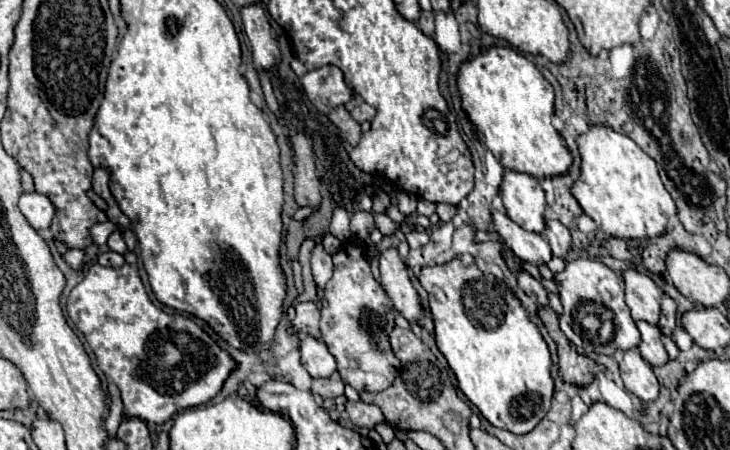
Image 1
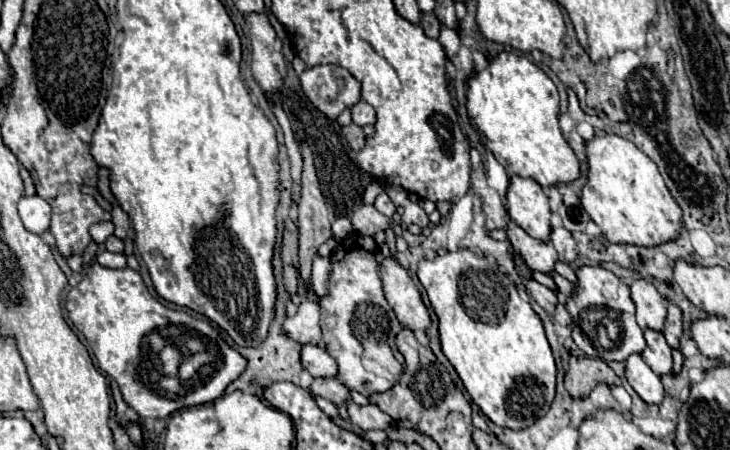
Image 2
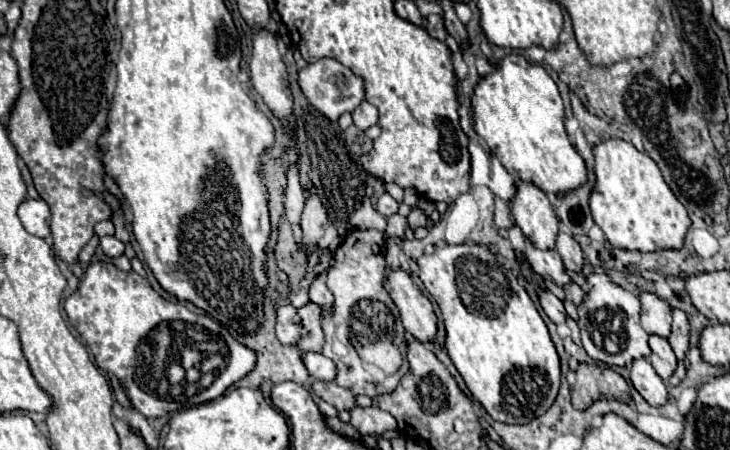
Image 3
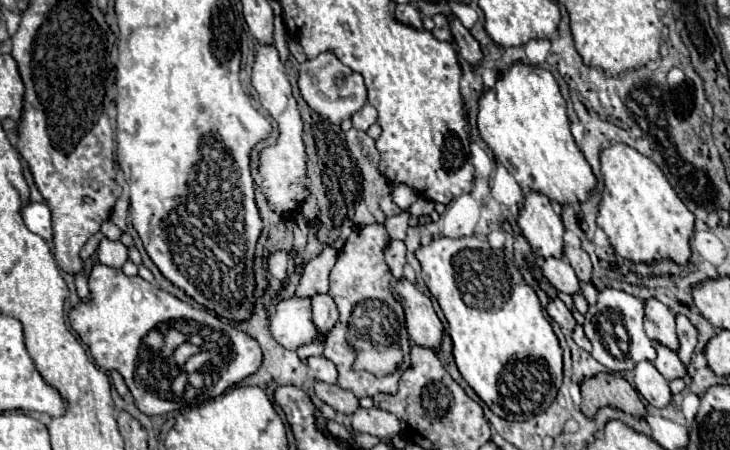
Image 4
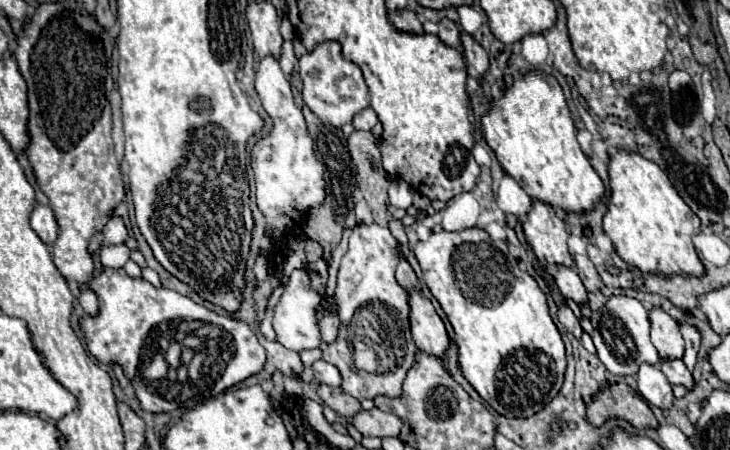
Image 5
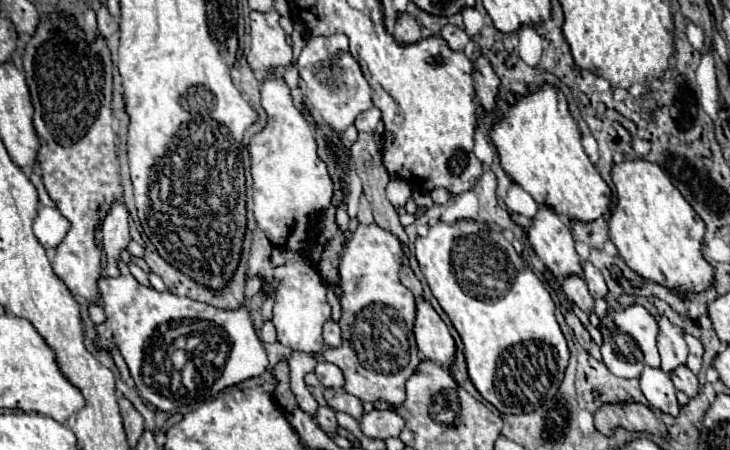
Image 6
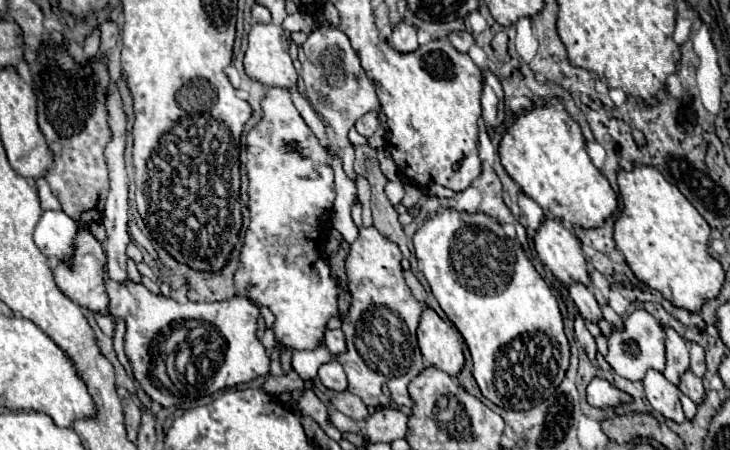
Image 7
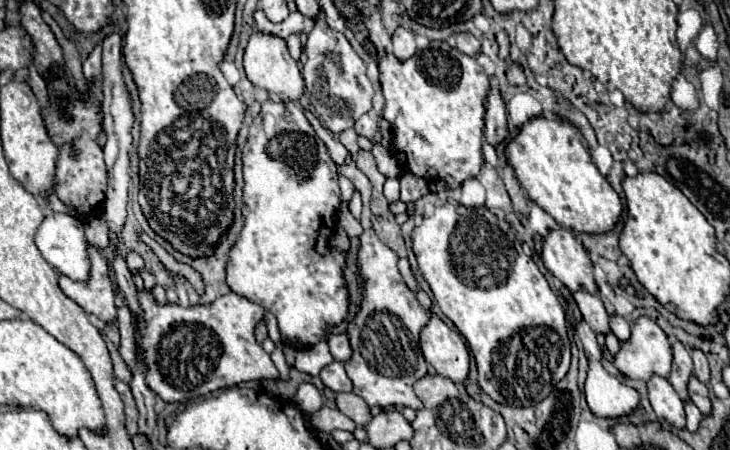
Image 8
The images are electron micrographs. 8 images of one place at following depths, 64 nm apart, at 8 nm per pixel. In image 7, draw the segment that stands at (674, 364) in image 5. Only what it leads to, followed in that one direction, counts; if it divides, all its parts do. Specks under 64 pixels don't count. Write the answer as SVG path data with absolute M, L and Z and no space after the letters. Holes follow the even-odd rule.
M690 370L680 380L680 392L686 394L694 404L702 404L704 396L706 396L706 390L704 390L702 380L698 376L694 376Z

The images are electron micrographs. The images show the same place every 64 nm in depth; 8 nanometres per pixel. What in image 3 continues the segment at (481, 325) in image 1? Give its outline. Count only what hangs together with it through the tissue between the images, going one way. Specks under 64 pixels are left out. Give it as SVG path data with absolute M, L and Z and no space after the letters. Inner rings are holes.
M462 242L434 246L432 252L424 252L418 258L420 280L442 310L448 356L472 396L480 400L494 420L506 424L526 424L542 416L552 406L560 388L560 358L534 300L512 270L506 270L496 258L498 256L484 244Z

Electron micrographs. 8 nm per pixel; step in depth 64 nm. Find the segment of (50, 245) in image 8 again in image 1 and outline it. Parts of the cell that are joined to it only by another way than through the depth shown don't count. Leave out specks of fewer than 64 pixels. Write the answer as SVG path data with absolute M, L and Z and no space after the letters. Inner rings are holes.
M38 192L22 194L18 206L34 230L42 230L42 228L50 226L50 220L54 216L54 206L46 196L42 196Z

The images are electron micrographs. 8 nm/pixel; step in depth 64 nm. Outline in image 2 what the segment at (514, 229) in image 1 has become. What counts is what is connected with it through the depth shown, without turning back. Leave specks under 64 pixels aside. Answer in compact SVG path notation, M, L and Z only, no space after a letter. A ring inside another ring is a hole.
M514 222L508 224L508 238L510 238L514 250L520 252L520 256L526 260L526 264L532 270L538 270L538 272L544 272L544 274L554 272L554 264L558 262L558 256L556 256L556 250L554 250L552 244L548 244L548 242L544 244L536 238L528 236Z

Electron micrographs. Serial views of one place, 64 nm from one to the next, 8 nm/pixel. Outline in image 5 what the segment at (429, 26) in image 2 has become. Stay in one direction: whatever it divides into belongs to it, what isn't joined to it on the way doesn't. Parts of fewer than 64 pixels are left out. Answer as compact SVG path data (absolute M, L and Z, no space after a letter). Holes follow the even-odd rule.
M444 18L444 20L438 24L438 36L440 36L440 40L442 40L446 46L452 46L452 48L462 48L460 28L458 28L458 24L454 24L452 20Z

